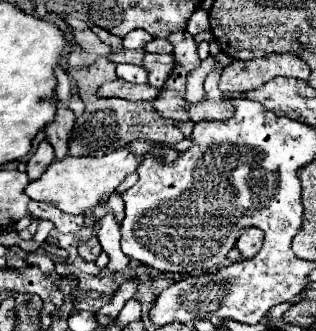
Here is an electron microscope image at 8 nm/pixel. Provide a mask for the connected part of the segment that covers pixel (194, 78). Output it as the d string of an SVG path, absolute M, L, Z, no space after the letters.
M216 54L216 56L208 56L206 60L202 60L202 64L188 76L186 82L186 100L188 102L200 102L204 96L204 84L206 76L217 66L229 65L233 59L226 54Z

